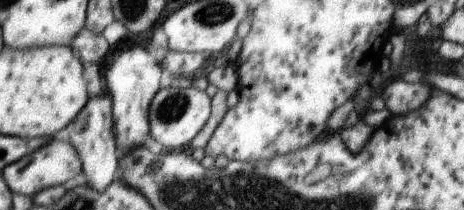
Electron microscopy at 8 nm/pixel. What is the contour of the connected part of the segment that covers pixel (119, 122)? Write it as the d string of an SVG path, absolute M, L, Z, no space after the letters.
M130 46L126 50L114 54L112 64L106 68L104 74L104 91L111 100L111 115L114 131L114 142L120 156L142 148L142 138L148 132L149 107L154 95L158 92L158 78L160 66L142 46Z

